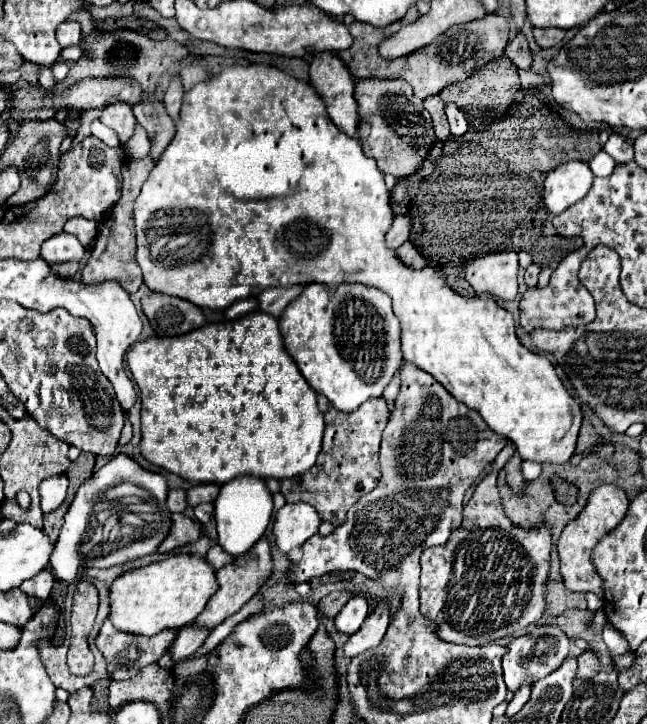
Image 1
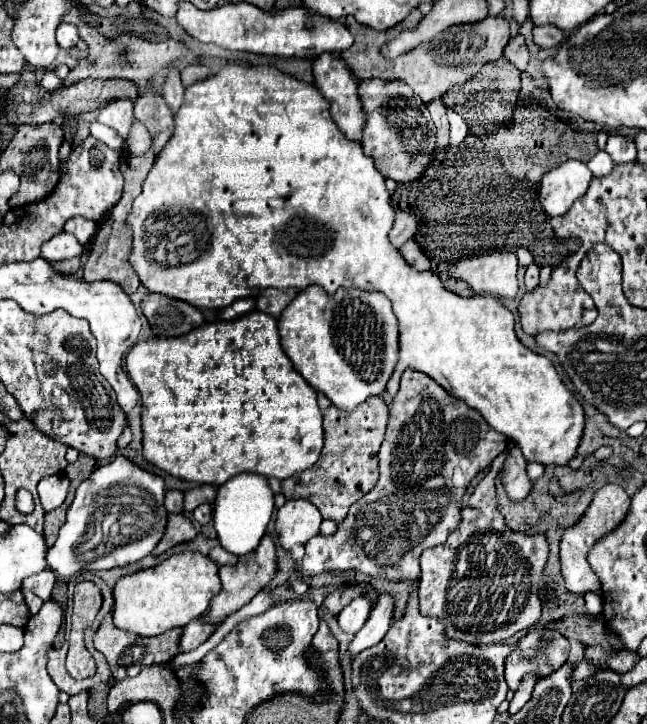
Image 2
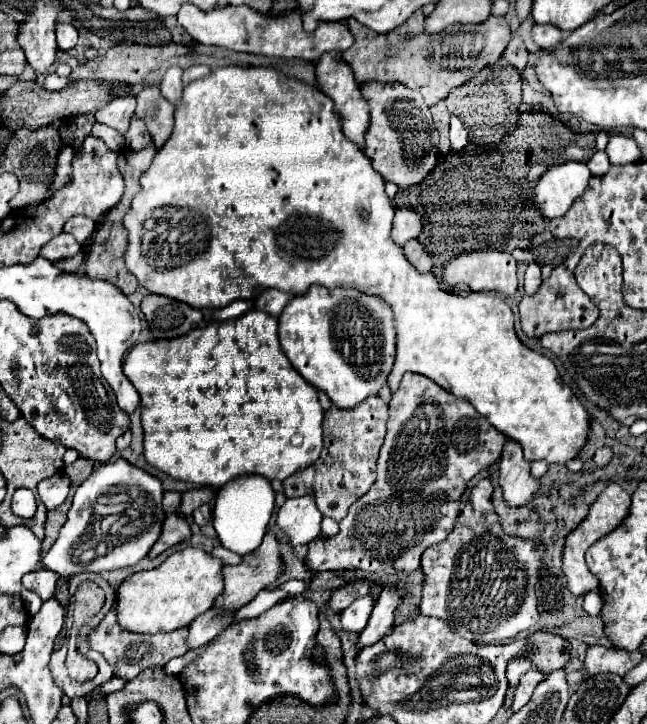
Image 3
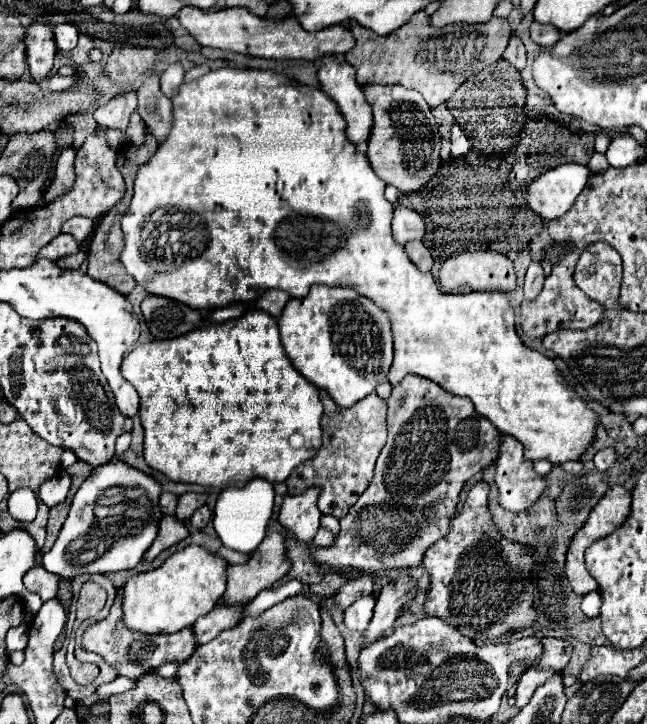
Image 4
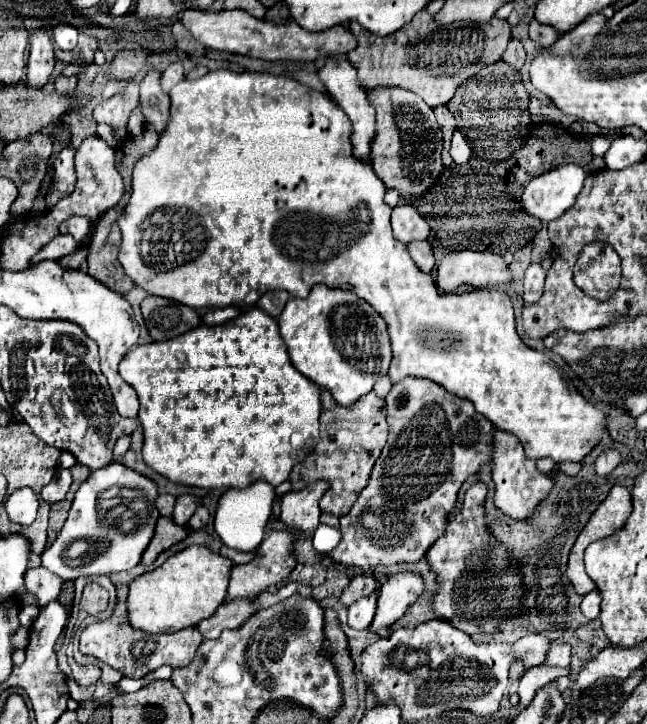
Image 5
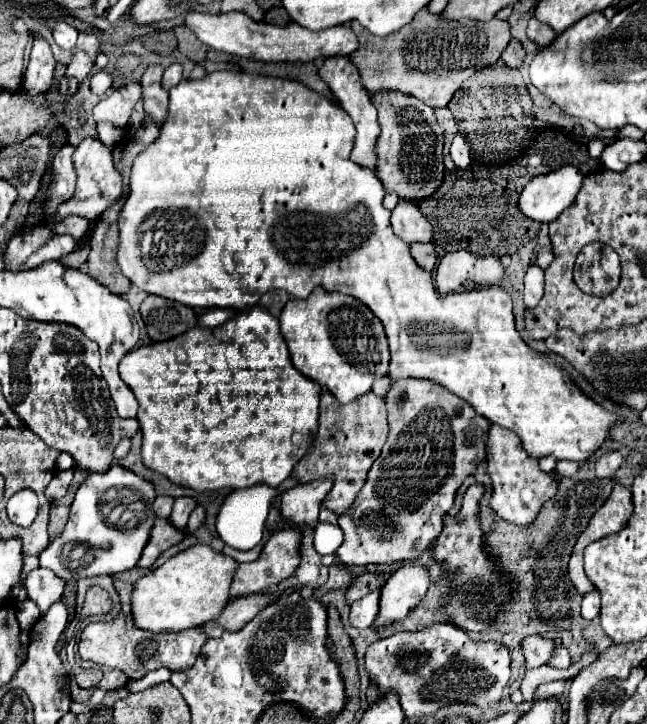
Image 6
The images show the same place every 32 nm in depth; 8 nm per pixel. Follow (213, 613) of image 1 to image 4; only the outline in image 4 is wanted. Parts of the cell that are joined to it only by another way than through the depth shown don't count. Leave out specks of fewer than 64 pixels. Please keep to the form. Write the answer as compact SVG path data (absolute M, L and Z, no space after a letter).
M272 532L268 534L262 544L250 554L250 560L246 564L238 564L238 566L228 566L228 588L226 594L222 598L222 604L242 604L242 602L250 602L258 596L258 592L270 588L272 584L276 584L278 580L282 580L288 570L290 570L290 560L286 556L286 536Z

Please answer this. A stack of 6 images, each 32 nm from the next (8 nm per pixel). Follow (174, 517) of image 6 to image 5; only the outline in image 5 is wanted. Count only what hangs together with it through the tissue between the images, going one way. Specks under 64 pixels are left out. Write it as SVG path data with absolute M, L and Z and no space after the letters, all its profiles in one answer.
M180 496L176 500L176 506L174 506L174 512L172 512L172 520L178 524L178 526L186 526L188 518L194 514L196 506L200 504L200 500L196 496Z

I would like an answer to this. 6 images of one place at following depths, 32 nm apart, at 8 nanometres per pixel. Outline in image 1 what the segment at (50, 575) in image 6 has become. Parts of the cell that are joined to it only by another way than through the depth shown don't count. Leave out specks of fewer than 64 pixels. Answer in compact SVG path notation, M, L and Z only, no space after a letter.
M42 570L38 576L32 576L30 580L24 580L24 584L20 586L20 590L26 592L26 594L36 596L36 598L40 598L40 600L48 600L52 586L54 586L54 576L52 576L52 572Z

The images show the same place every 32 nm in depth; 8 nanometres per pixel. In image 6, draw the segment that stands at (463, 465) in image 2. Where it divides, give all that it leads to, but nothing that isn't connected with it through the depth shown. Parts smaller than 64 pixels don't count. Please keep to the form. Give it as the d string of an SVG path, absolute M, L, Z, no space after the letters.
M406 378L392 384L386 394L390 434L382 448L382 454L374 460L362 490L356 494L354 504L338 514L338 526L344 532L344 542L336 556L346 566L390 564L402 558L414 558L424 552L442 532L444 514L452 508L456 490L468 478L480 462L486 460L486 432L490 422L476 414L470 404L438 386L432 380Z

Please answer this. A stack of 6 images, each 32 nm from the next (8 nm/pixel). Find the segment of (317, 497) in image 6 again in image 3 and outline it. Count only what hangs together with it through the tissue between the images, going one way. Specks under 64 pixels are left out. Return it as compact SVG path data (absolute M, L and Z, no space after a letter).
M310 492L300 498L286 498L284 506L278 510L276 524L286 532L292 546L300 546L312 542L320 534L320 520L322 514Z

